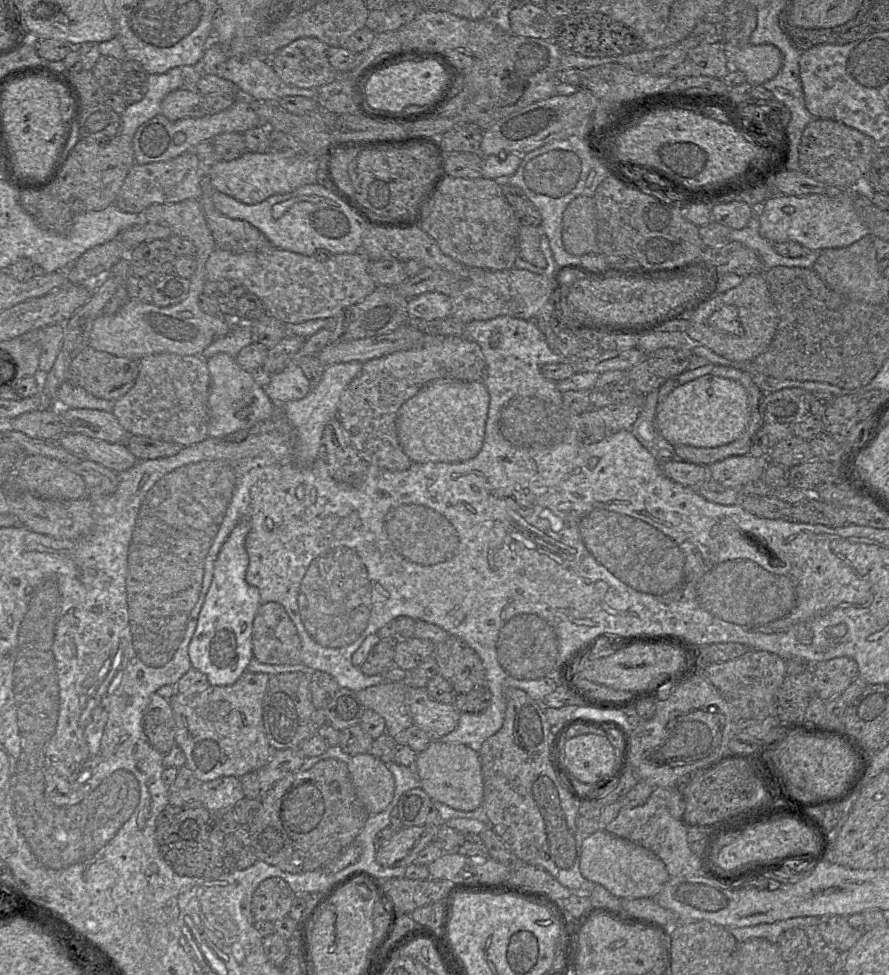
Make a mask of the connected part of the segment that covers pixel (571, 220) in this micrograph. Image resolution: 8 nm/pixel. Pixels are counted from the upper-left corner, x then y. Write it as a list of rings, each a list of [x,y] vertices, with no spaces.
[[[577,196],[568,204],[563,213],[563,246],[569,254],[582,256],[597,249],[596,235],[594,198]]]

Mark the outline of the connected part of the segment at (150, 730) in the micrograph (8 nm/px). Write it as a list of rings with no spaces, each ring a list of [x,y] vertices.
[[[154,694],[143,716],[143,729],[150,745],[166,754],[176,746],[175,715],[170,699]]]

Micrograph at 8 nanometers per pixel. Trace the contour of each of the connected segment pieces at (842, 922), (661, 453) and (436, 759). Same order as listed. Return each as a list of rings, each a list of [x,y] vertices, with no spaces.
[[[823,916],[818,923],[824,943],[842,954],[848,952],[861,938],[863,932],[852,928],[847,917]]]
[[[658,389],[645,394],[641,412],[629,430],[658,461],[677,459],[674,445],[667,441],[658,429],[657,399]]]
[[[431,741],[429,746],[418,753],[414,763],[414,771],[421,787],[433,800],[441,802],[455,810],[472,811],[483,803],[483,778],[478,752],[472,748],[454,742]]]

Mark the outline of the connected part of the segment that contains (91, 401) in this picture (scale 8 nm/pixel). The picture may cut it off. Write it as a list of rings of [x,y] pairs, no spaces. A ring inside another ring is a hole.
[[[65,381],[56,392],[55,403],[60,408],[93,409],[112,413],[115,401],[96,398],[83,388]]]

